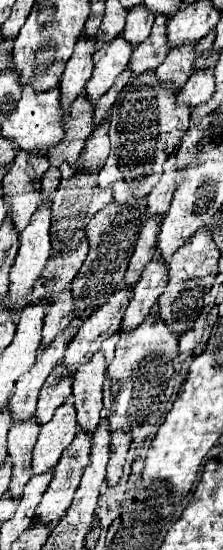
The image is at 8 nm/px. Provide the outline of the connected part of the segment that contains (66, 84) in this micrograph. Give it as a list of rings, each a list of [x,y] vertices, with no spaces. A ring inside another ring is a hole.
[[[80,37],[74,47],[74,55],[66,63],[62,81],[60,81],[60,91],[62,91],[62,109],[64,113],[70,109],[74,99],[80,95],[88,79],[92,77],[92,55],[98,51],[98,45],[90,37]]]

